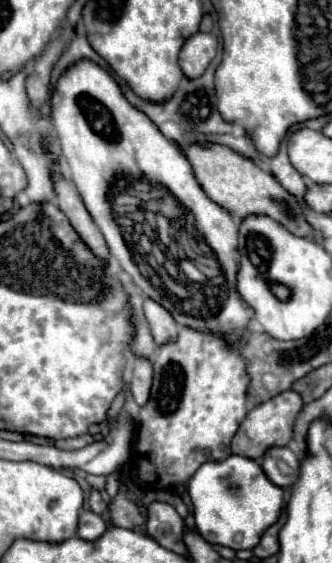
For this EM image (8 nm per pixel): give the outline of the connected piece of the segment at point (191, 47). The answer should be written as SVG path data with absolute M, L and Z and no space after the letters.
M195 33L191 35L181 53L179 53L179 65L183 69L183 73L189 79L201 77L203 71L207 69L207 65L211 63L211 59L215 57L217 51L217 39L213 33Z

